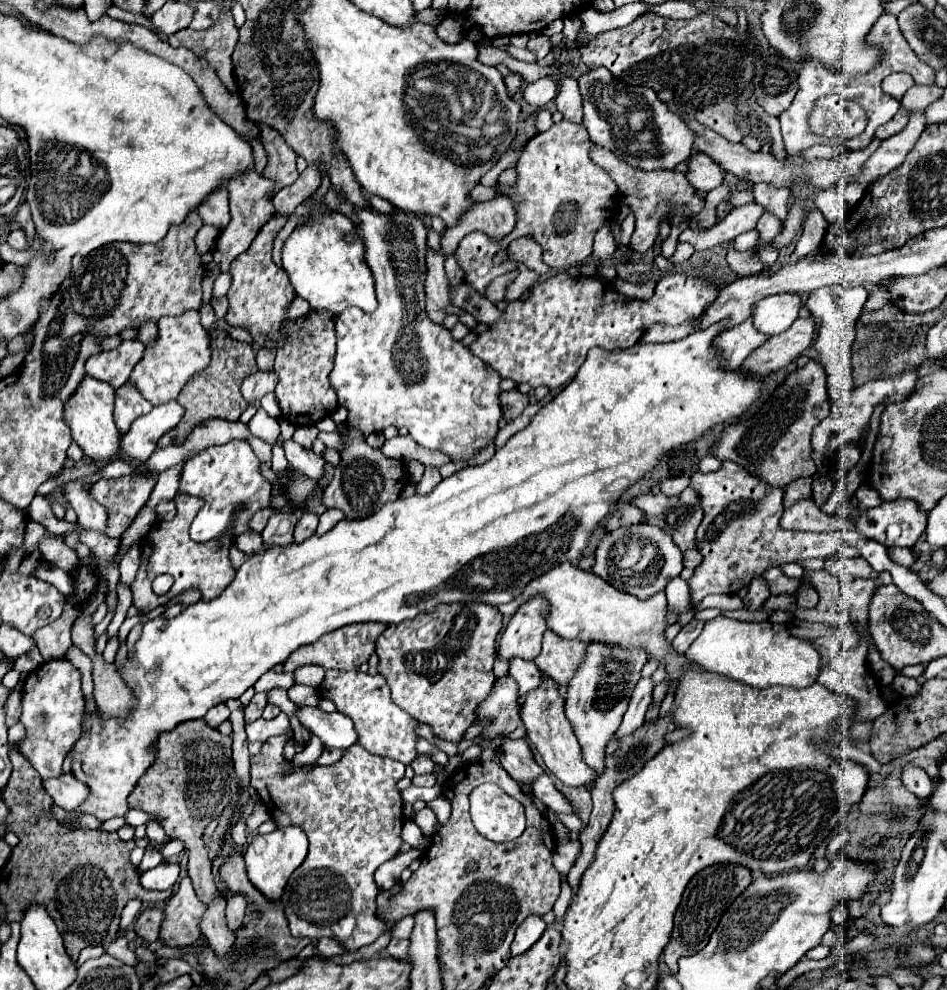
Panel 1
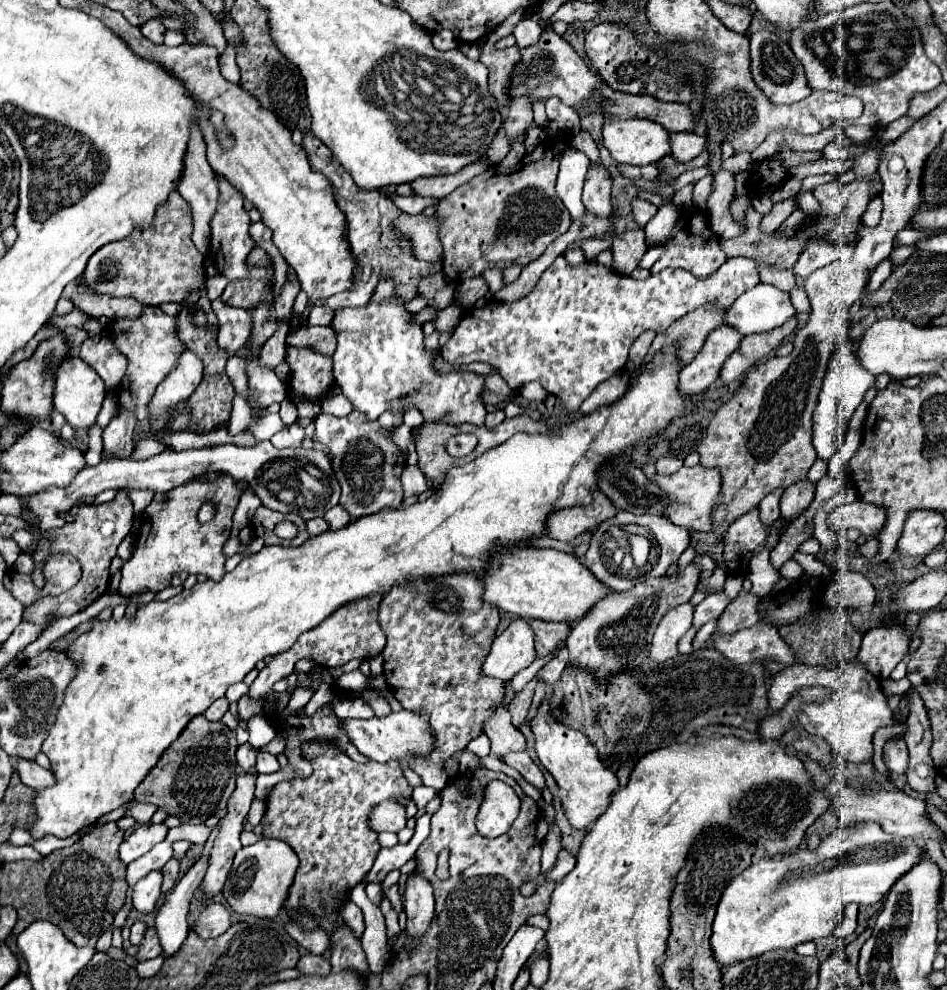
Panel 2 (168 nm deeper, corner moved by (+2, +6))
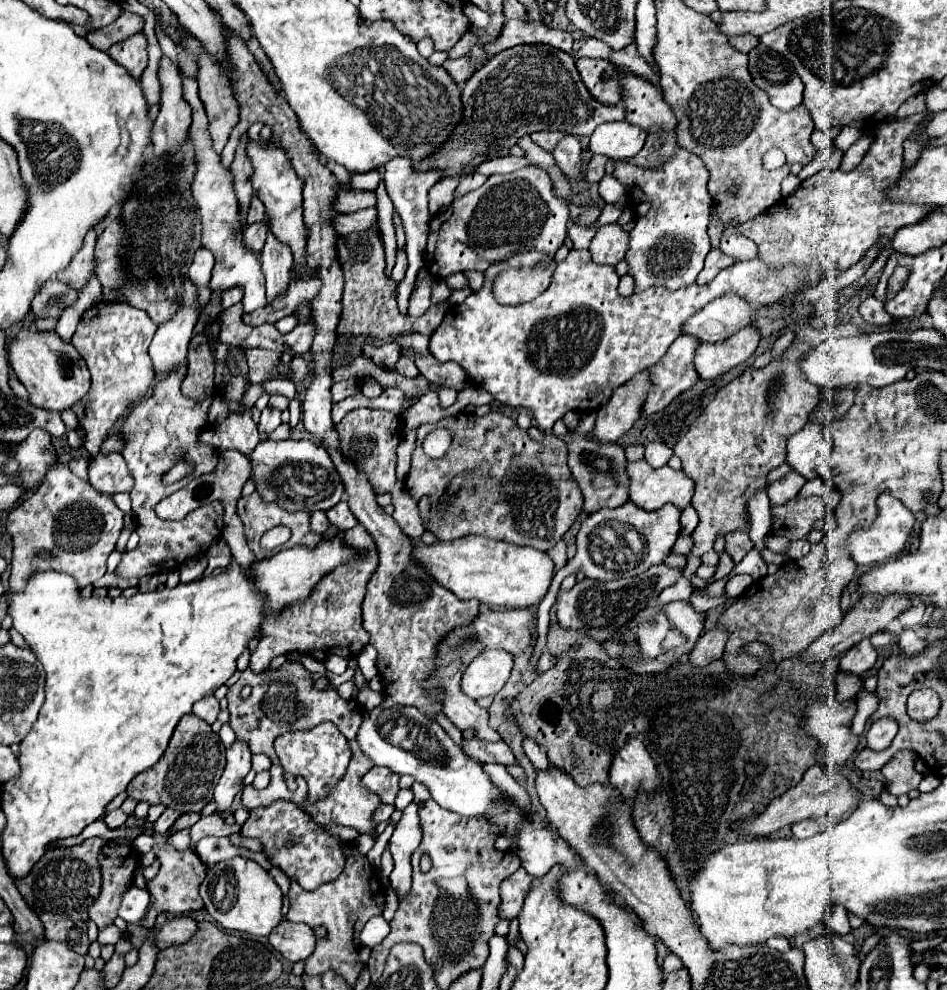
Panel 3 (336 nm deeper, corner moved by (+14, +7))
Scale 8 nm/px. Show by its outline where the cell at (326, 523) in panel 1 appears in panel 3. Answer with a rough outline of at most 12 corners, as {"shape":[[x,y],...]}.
{"shape":[[340,501],[328,513],[328,519],[340,531],[352,529],[358,519]]}

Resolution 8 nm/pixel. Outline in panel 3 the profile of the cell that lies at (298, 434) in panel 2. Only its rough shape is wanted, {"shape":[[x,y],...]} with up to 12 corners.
{"shape":[[266,407],[258,429],[260,435],[272,433],[280,425],[280,411]]}

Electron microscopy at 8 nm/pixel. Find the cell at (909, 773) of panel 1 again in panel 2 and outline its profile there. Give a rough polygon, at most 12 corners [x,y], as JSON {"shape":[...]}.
{"shape":[[900,736],[886,742],[884,762],[894,774],[908,770],[908,748]]}

